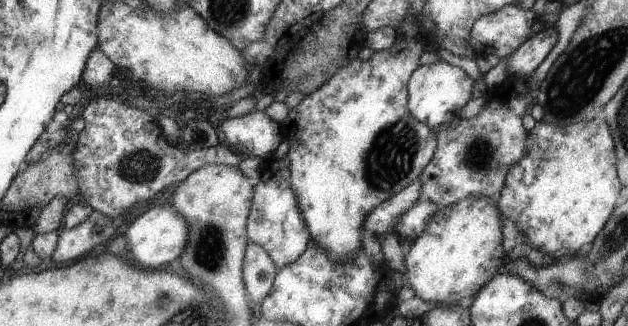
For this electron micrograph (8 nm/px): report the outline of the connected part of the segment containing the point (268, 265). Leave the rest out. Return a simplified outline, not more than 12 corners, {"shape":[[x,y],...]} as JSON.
{"shape":[[249,240],[243,281],[253,306],[270,292],[278,268]]}

